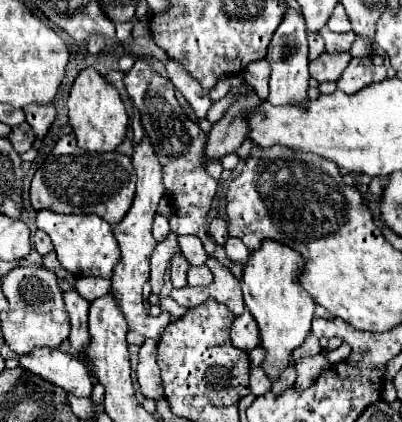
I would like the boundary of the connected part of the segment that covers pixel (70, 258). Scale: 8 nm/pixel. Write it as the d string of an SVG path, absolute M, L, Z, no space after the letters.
M48 209L38 211L38 229L46 231L58 253L58 261L64 269L76 277L112 277L112 269L120 259L120 249L116 237L112 235L112 225L98 215L58 215Z

